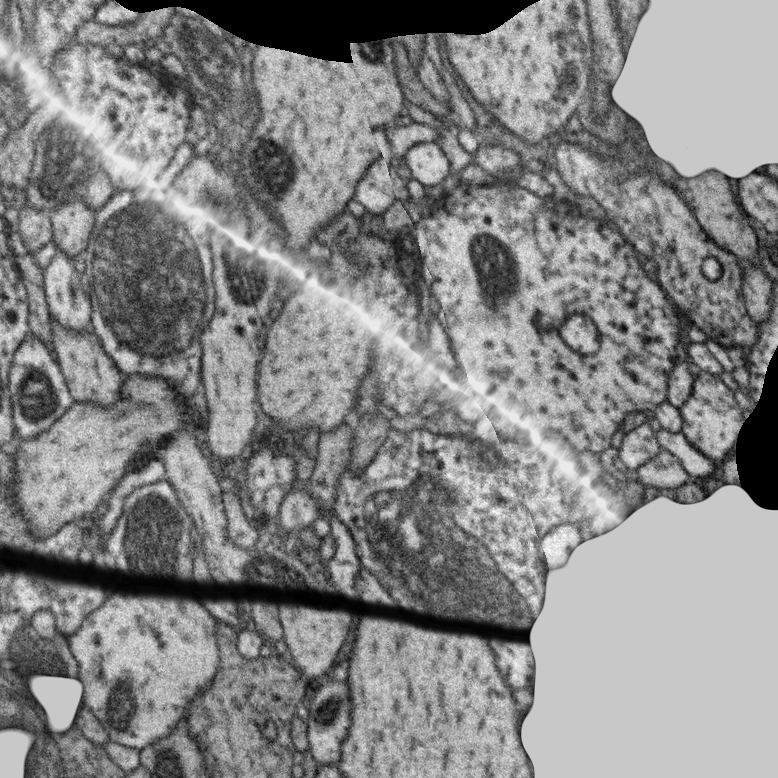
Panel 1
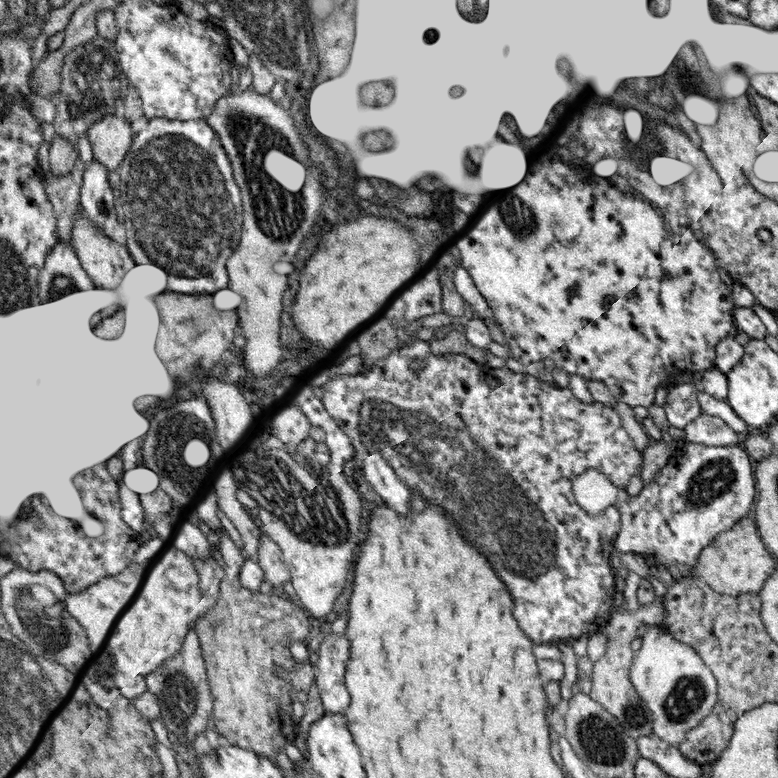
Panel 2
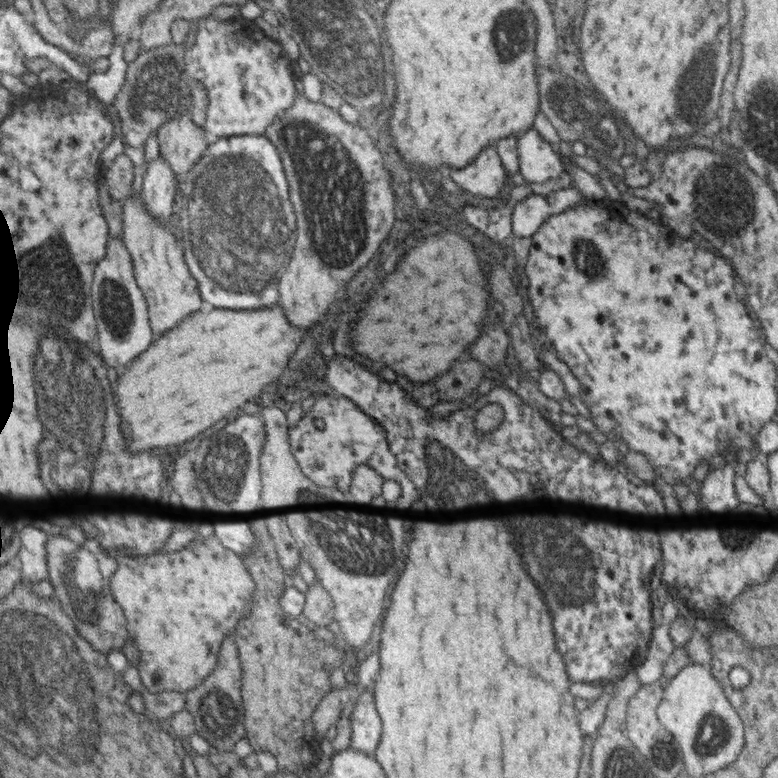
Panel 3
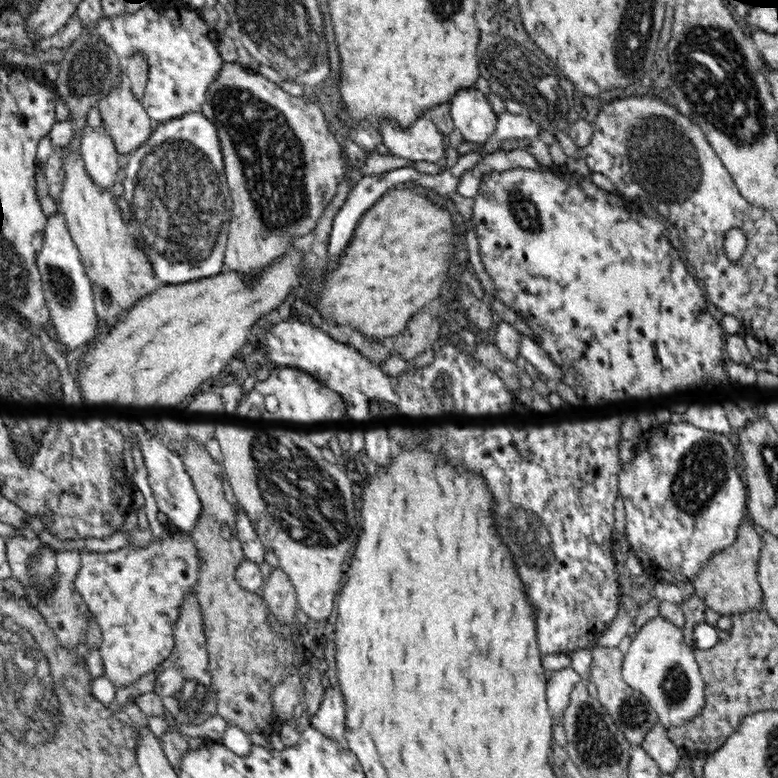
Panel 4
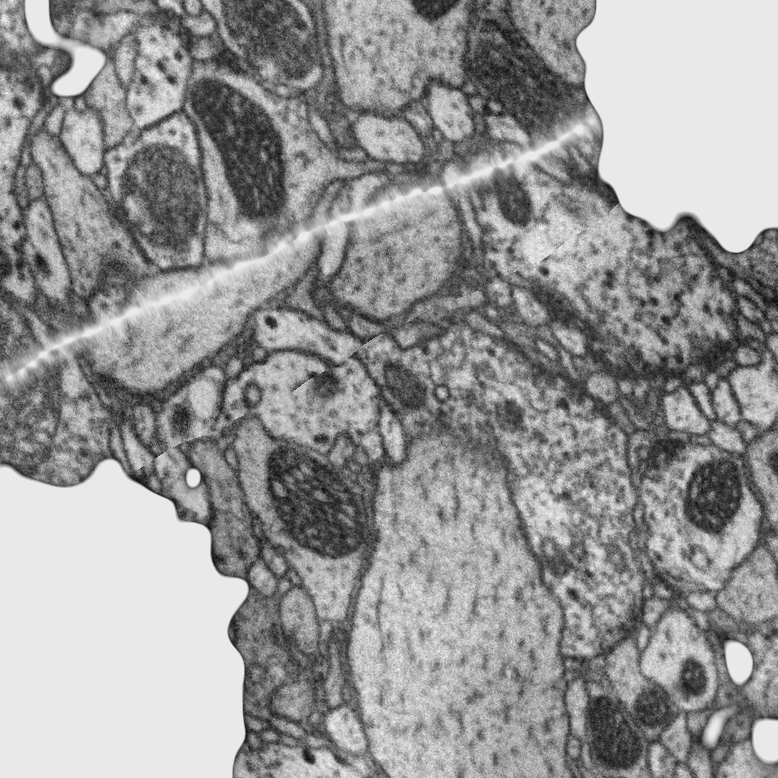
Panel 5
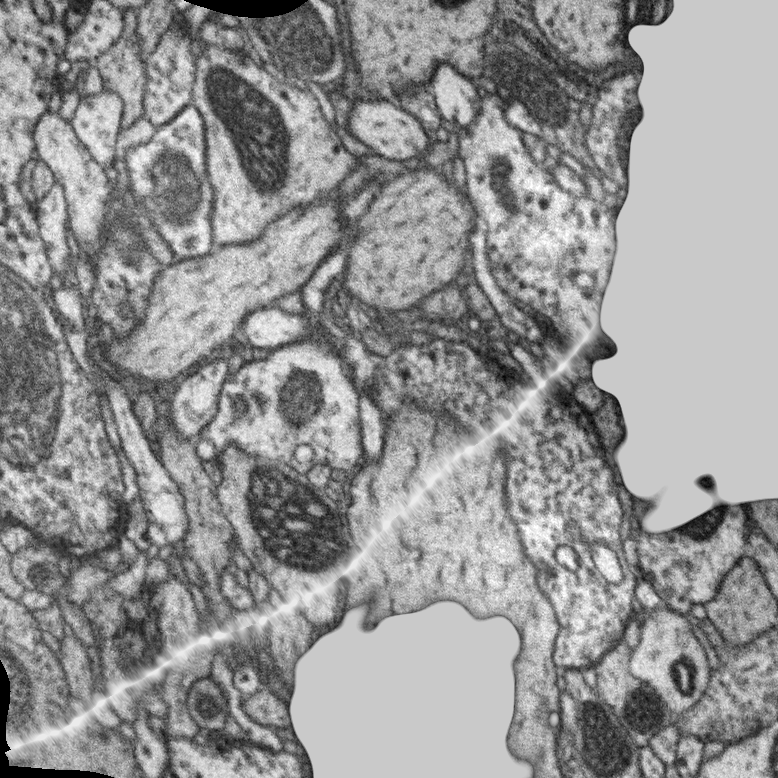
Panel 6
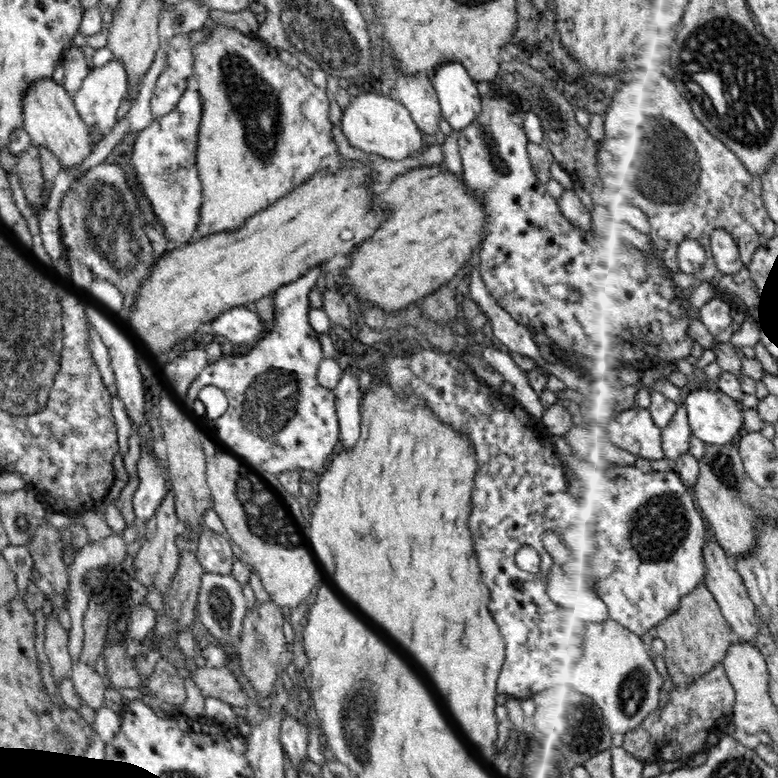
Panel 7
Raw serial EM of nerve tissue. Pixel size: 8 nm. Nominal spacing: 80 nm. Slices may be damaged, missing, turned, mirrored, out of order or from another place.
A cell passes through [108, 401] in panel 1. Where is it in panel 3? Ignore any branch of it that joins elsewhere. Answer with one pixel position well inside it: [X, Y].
[160, 264]

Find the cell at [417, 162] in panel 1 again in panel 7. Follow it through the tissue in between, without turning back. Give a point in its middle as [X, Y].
[460, 101]

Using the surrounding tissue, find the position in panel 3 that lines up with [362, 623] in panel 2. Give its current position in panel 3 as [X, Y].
[399, 651]

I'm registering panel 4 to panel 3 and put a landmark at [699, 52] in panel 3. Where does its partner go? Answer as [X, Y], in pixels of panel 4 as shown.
[632, 10]

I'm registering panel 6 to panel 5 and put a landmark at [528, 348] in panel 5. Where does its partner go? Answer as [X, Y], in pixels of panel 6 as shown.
[506, 362]

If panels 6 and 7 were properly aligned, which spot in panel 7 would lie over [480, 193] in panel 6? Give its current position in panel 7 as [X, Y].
[478, 202]

